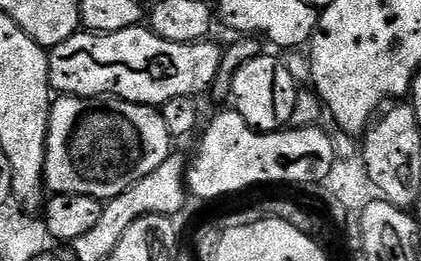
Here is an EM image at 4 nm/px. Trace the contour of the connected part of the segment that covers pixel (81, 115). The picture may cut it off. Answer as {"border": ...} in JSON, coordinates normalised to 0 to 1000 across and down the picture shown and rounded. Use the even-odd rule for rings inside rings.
{"border":[[[143,368],[126,387],[114,464],[114,563],[105,705],[124,743],[183,743],[254,766],[299,736],[337,674],[356,674],[411,586],[413,536],[385,460],[378,418],[297,391],[290,375],[176,375]]]}

